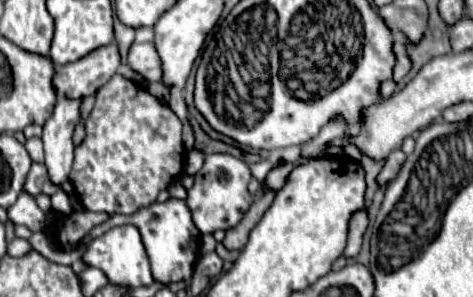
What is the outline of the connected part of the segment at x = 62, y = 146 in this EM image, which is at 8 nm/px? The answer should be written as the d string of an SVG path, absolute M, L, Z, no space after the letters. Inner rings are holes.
M59 97L53 115L43 125L45 165L53 183L63 183L73 165L73 131L81 123L81 101L67 101Z

